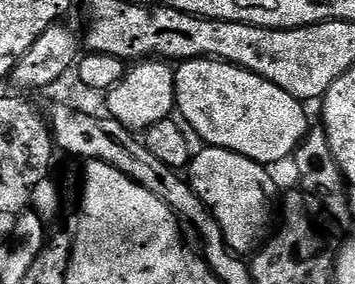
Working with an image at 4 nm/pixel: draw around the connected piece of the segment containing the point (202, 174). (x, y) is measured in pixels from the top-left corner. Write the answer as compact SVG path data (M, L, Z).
M204 146L189 164L188 181L220 224L227 246L233 253L245 254L266 216L268 192L274 188L266 167L231 150Z

